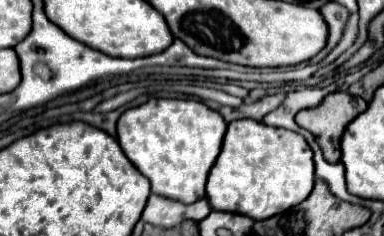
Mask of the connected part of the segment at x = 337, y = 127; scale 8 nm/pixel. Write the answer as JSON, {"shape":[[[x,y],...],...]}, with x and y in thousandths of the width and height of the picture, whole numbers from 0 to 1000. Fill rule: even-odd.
{"shape":[[[867,390],[831,449],[784,466],[768,508],[784,542],[820,559],[852,686],[883,686],[888,568],[898,534],[951,466],[951,449],[956,441],[940,415],[924,415],[909,390]]]}

